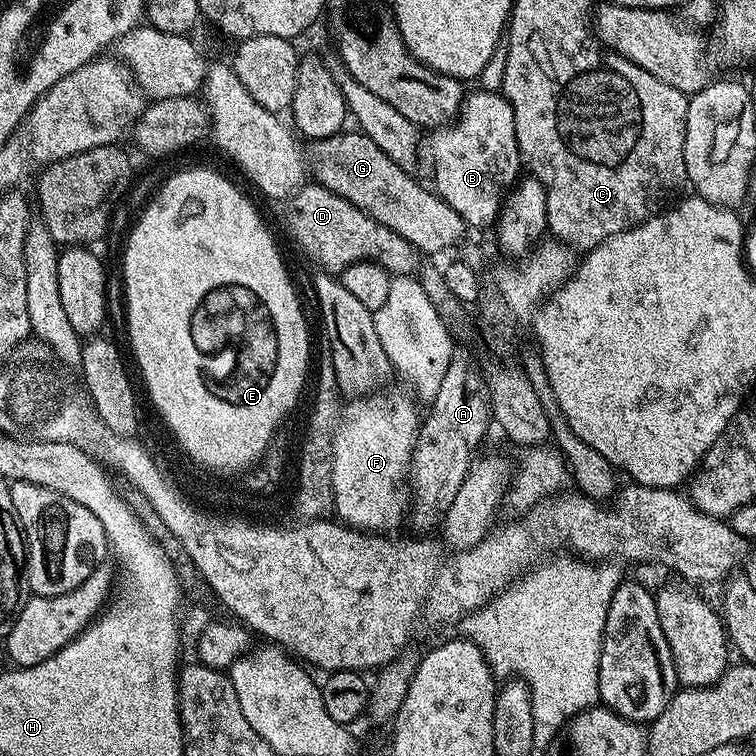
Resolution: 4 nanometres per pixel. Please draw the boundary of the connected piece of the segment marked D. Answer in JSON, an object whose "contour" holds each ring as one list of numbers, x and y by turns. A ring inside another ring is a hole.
{"contour":[[315,182,301,184,290,197,292,204,292,228,300,244,328,270,343,270,360,260,375,260,393,277,408,278,416,267,421,267,421,253,410,242,406,242,394,230,383,228,377,220,366,215,358,206,346,198,334,194]]}

